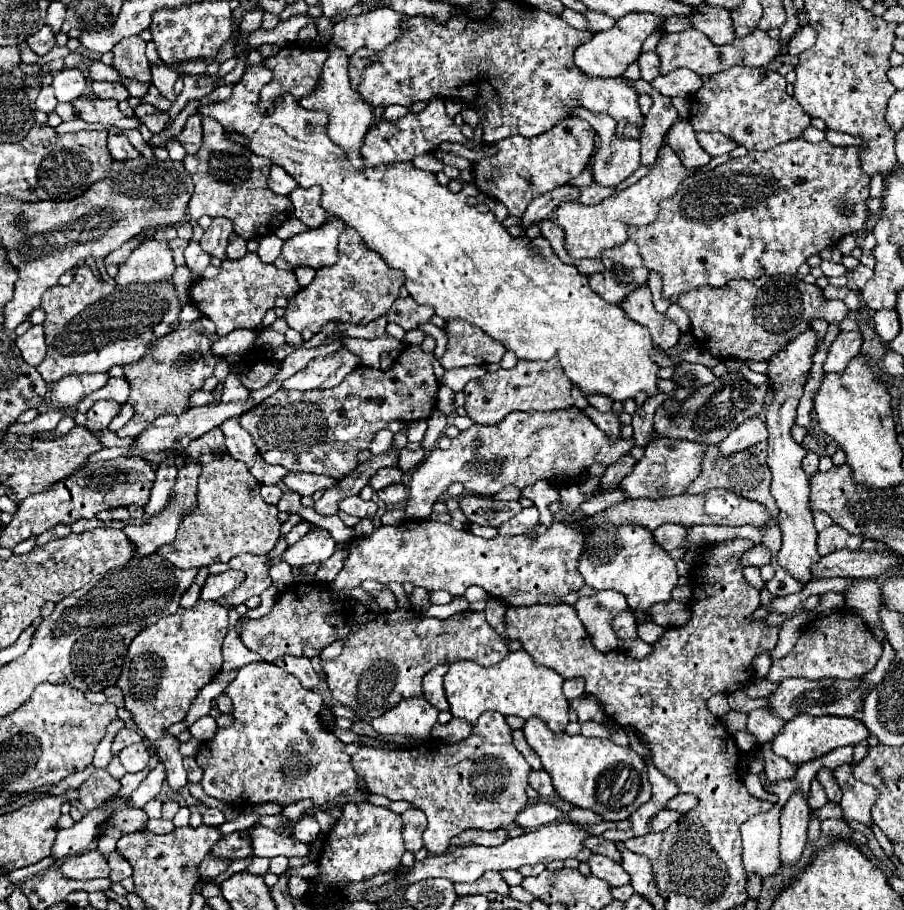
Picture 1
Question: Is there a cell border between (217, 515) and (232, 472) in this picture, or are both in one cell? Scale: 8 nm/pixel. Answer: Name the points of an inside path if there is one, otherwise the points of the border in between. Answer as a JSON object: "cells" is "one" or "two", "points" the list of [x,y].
{"cells":"one","points":[[219,492]]}

